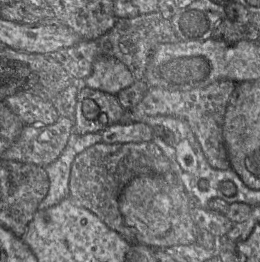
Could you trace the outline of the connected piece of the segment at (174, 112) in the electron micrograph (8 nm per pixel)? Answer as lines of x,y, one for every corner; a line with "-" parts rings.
219,80
206,87
186,91
170,91
150,87
144,98
134,108
126,110
120,123
140,122
147,116
173,116
185,120
193,131
208,163
215,169
231,168
227,147
224,140
224,120
228,102
237,83
231,80

